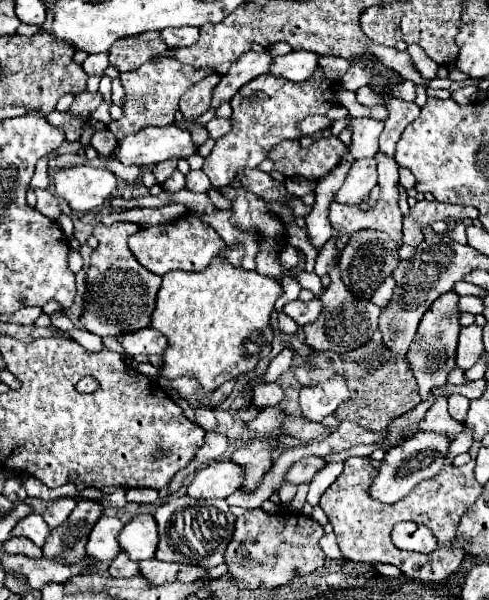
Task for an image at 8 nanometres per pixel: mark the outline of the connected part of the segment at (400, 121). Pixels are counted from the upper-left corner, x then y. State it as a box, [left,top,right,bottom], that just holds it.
[379,99,419,157]

